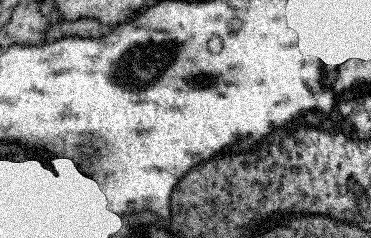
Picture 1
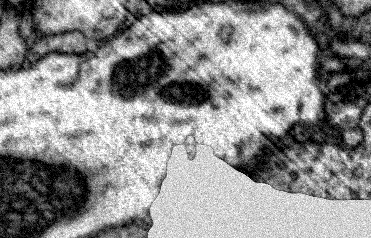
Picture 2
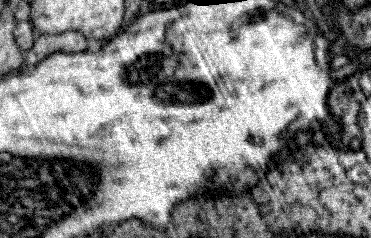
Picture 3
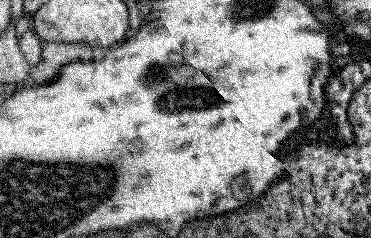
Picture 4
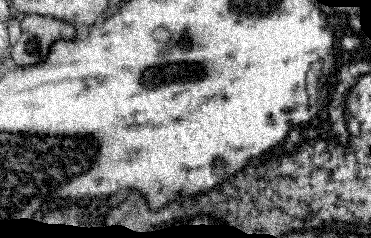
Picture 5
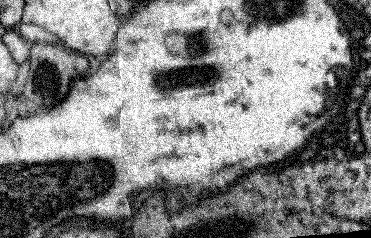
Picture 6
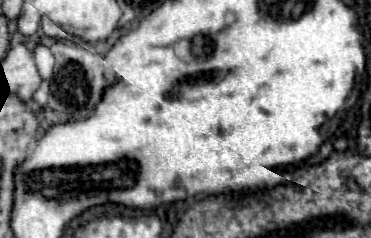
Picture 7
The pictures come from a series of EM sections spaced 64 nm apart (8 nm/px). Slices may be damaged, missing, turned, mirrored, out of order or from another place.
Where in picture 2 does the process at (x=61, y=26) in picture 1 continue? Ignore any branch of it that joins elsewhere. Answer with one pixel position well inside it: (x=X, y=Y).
(x=74, y=43)

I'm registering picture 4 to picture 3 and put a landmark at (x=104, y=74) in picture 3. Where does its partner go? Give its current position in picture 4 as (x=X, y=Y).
(x=111, y=82)

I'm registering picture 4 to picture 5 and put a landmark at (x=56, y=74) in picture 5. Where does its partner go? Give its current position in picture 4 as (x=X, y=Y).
(x=75, y=101)

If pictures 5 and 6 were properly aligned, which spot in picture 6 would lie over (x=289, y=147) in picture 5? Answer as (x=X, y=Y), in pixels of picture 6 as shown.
(x=302, y=150)

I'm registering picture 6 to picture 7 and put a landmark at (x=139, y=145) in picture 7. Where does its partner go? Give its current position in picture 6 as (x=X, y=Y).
(x=111, y=147)

